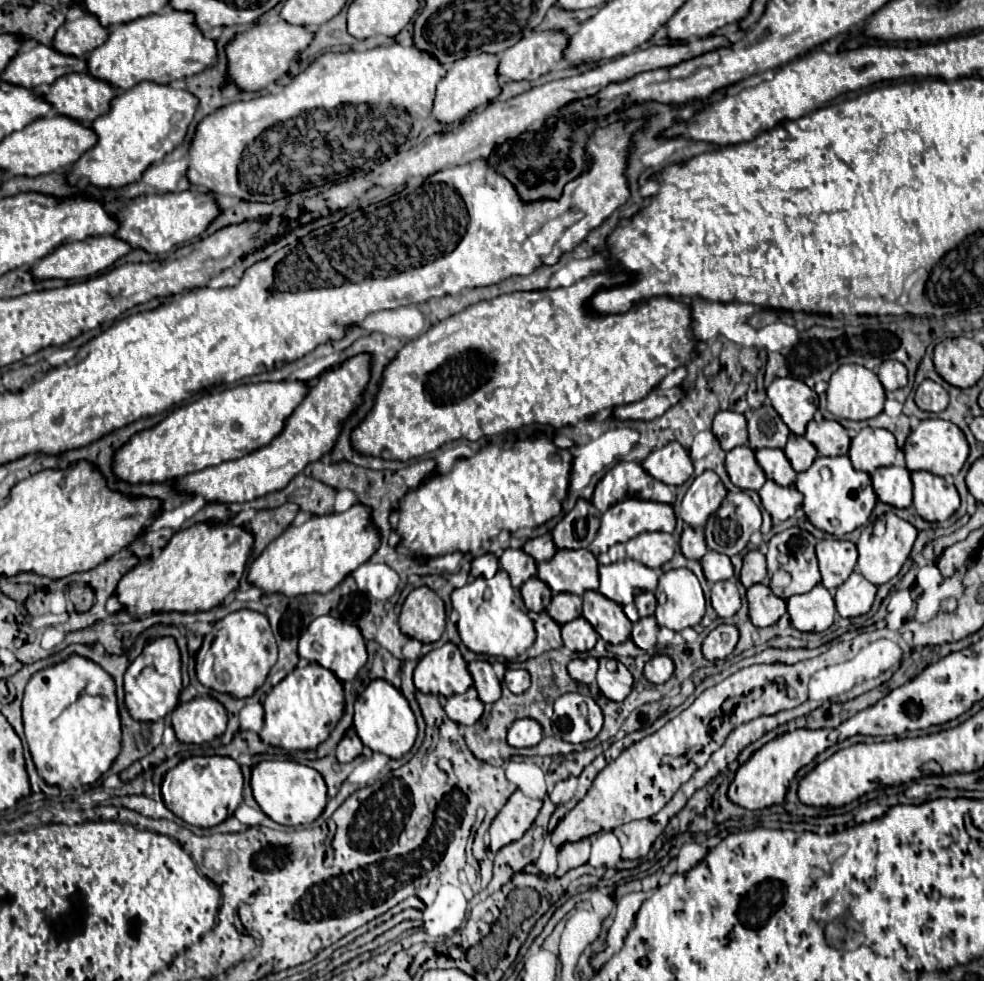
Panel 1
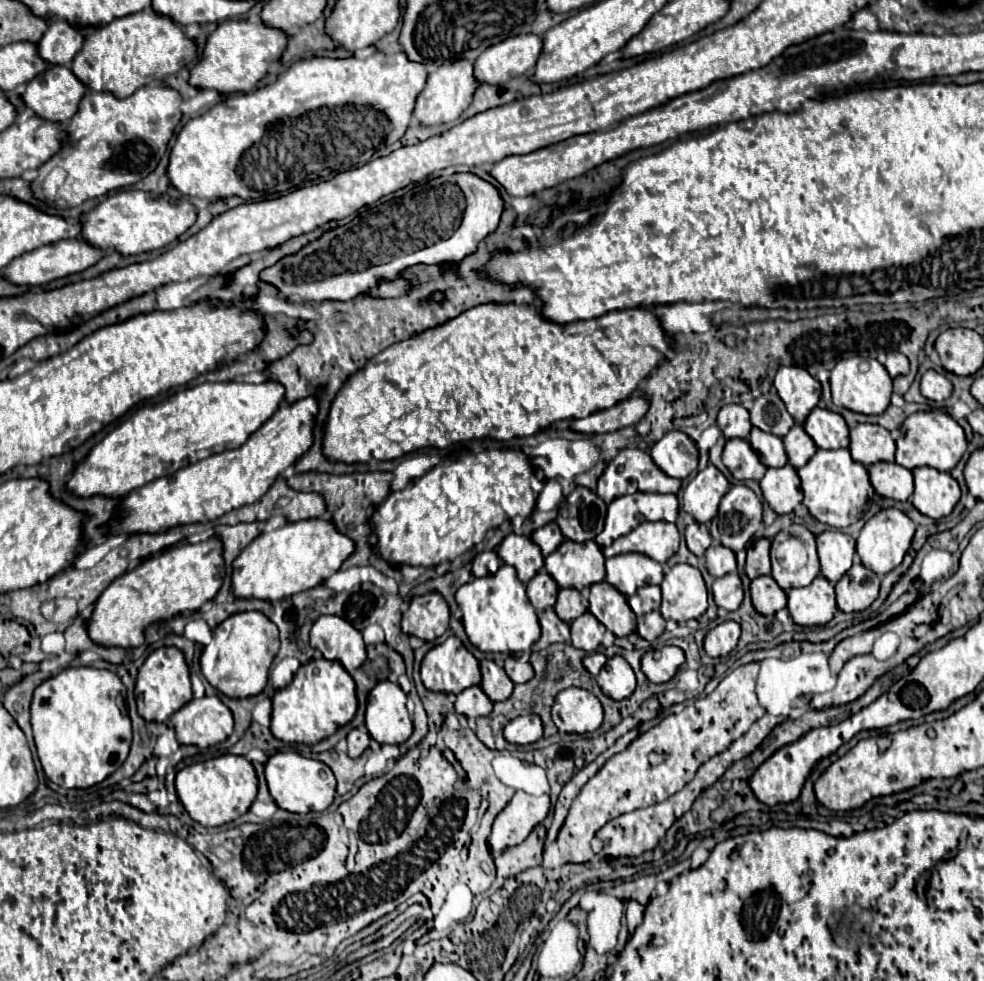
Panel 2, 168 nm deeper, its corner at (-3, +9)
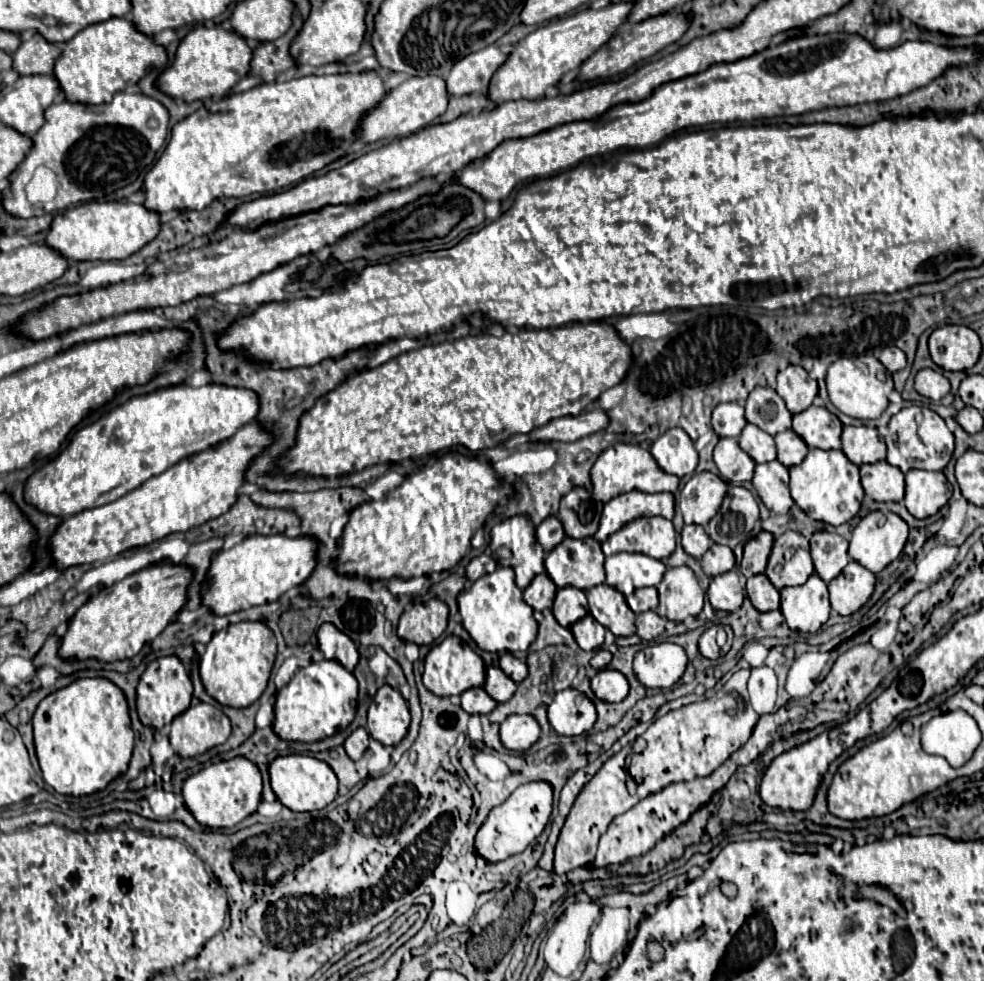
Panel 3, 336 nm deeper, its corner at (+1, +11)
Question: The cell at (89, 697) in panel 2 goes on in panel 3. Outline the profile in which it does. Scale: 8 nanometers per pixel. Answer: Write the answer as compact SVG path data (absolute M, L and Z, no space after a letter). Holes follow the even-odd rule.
M104 677L76 679L68 687L62 687L44 697L32 717L34 745L44 781L62 795L90 795L104 789L112 779L126 773L134 747L134 731L130 727L128 703L118 685Z

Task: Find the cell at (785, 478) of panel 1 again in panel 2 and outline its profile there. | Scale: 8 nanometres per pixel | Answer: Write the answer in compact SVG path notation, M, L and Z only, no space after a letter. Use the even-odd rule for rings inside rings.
M752 429L748 443L756 451L756 455L760 457L762 465L784 467L788 463L784 443L780 437L774 437L772 433L762 433L760 429Z

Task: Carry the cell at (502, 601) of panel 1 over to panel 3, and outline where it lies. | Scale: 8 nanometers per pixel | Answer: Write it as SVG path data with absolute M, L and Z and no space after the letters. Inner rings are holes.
M498 567L494 573L480 577L468 591L458 595L462 625L482 651L516 653L526 651L536 637L538 623L532 617L532 607L523 599L523 590L514 583L510 567Z

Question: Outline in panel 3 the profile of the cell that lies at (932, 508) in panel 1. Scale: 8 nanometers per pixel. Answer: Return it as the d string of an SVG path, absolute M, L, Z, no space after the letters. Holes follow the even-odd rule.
M912 469L906 473L906 509L916 519L936 515L952 497L952 485L942 471Z

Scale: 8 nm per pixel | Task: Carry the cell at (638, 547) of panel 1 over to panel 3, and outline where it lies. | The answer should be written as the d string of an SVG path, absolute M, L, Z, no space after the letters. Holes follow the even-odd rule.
M662 517L634 519L626 523L622 531L616 531L608 539L612 553L644 553L654 559L668 559L676 547L676 542L677 533L672 521Z

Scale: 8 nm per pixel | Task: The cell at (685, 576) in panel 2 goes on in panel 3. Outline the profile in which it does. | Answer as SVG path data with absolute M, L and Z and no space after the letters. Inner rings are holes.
M690 567L668 569L658 585L658 593L660 605L656 613L672 621L684 621L690 615L696 617L704 606L705 592Z

